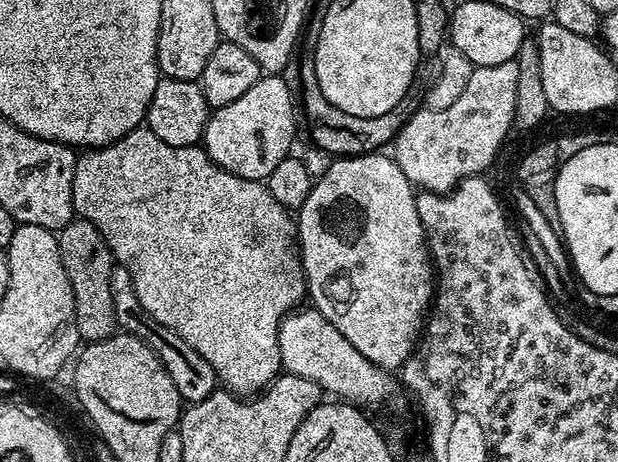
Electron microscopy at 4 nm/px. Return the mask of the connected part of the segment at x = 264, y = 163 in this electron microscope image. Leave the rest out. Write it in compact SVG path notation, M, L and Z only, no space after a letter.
M263 76L239 100L226 106L216 107L209 115L209 122L205 125L203 149L209 153L211 160L219 164L227 172L235 176L243 176L247 180L256 182L268 180L271 172L279 165L279 160L290 157L293 146L293 133L297 130L297 122L293 119L293 94L281 76Z

